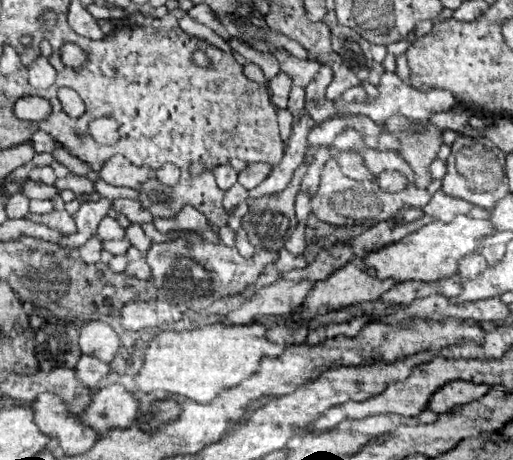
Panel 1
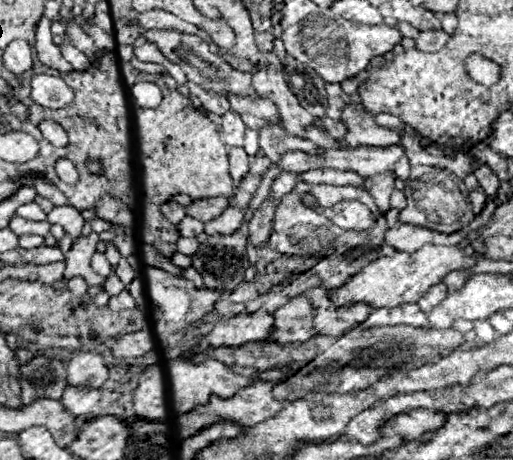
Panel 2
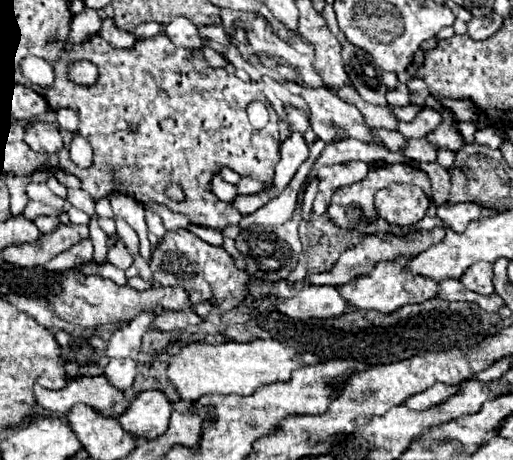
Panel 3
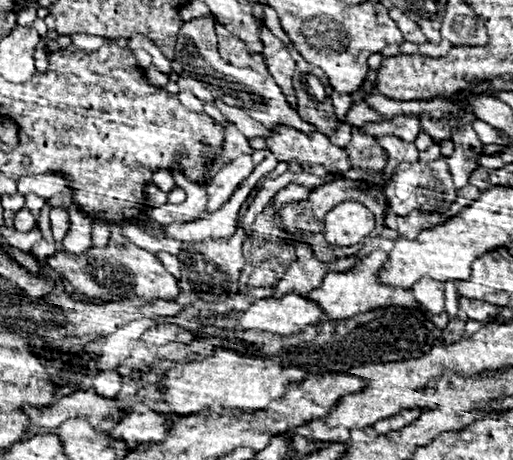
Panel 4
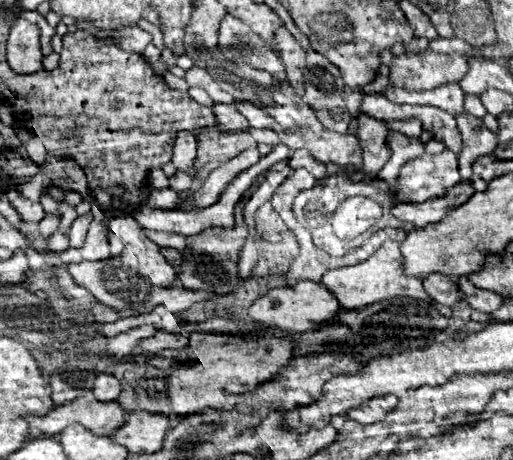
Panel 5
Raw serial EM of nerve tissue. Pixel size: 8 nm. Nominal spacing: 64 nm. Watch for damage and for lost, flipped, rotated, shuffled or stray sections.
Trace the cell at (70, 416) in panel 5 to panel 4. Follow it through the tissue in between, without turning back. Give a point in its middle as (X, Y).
(103, 413)

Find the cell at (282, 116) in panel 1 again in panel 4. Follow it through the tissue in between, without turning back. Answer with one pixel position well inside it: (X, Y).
(223, 184)

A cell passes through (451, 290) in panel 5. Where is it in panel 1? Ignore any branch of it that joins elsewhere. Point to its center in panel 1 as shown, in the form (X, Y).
(469, 268)

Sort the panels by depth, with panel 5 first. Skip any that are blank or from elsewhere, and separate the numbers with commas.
5, 4, 3, 2, 1

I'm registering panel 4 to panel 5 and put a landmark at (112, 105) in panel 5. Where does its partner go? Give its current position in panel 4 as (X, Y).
(105, 112)

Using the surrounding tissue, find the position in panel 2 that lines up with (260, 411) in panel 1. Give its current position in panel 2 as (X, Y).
(210, 447)

